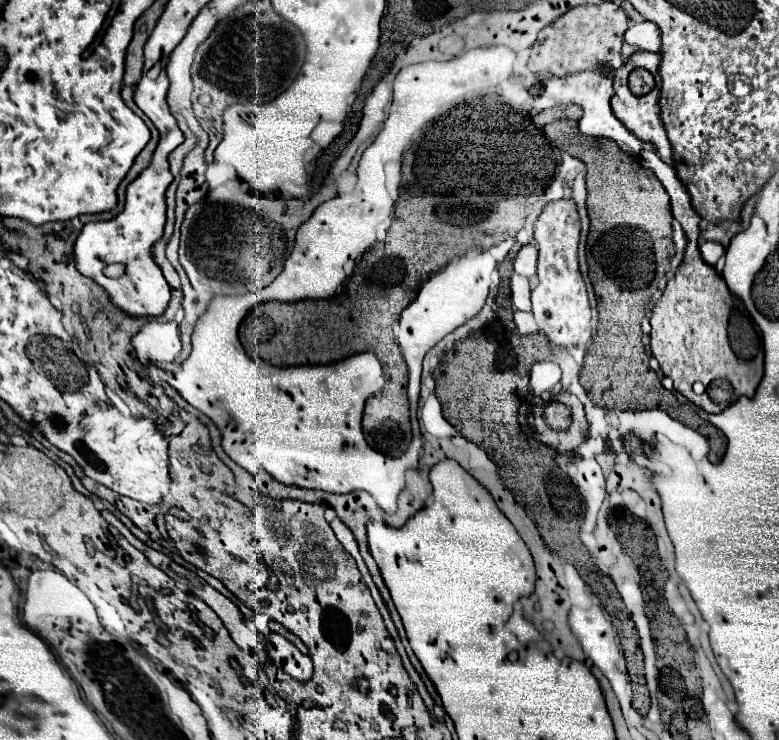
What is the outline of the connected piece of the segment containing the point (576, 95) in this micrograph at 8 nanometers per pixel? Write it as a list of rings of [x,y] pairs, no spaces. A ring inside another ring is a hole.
[[[593,70],[593,72],[579,72],[573,76],[565,76],[565,78],[547,78],[543,82],[543,92],[553,92],[553,106],[555,104],[579,104],[583,106],[583,118],[579,120],[581,132],[587,136],[603,136],[609,140],[615,140],[619,144],[621,150],[629,152],[629,154],[639,154],[643,150],[643,142],[637,136],[631,136],[631,132],[615,118],[613,110],[611,110],[611,96],[613,96],[613,88],[611,88],[611,78],[607,76],[609,70]]]

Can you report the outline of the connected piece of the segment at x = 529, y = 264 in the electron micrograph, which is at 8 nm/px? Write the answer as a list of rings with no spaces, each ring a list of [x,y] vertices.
[[[523,246],[515,258],[515,272],[531,278],[537,268],[537,248],[535,246]]]

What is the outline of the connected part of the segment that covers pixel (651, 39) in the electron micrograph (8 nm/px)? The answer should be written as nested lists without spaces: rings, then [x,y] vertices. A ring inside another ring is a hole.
[[[643,20],[643,22],[631,24],[627,28],[625,42],[633,44],[633,46],[639,46],[643,50],[649,50],[649,52],[659,52],[659,48],[661,48],[661,34],[659,34],[659,28],[653,22]]]

